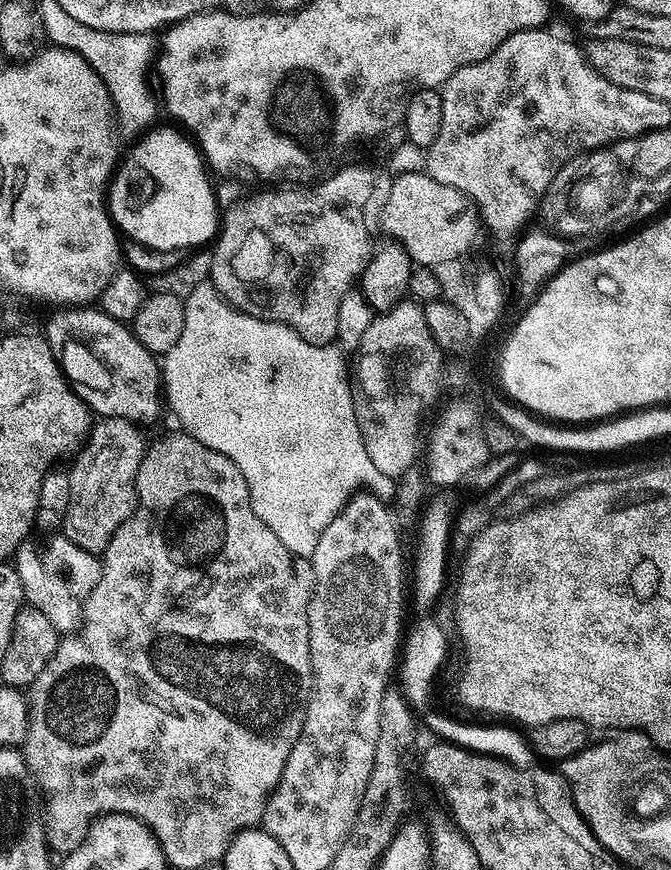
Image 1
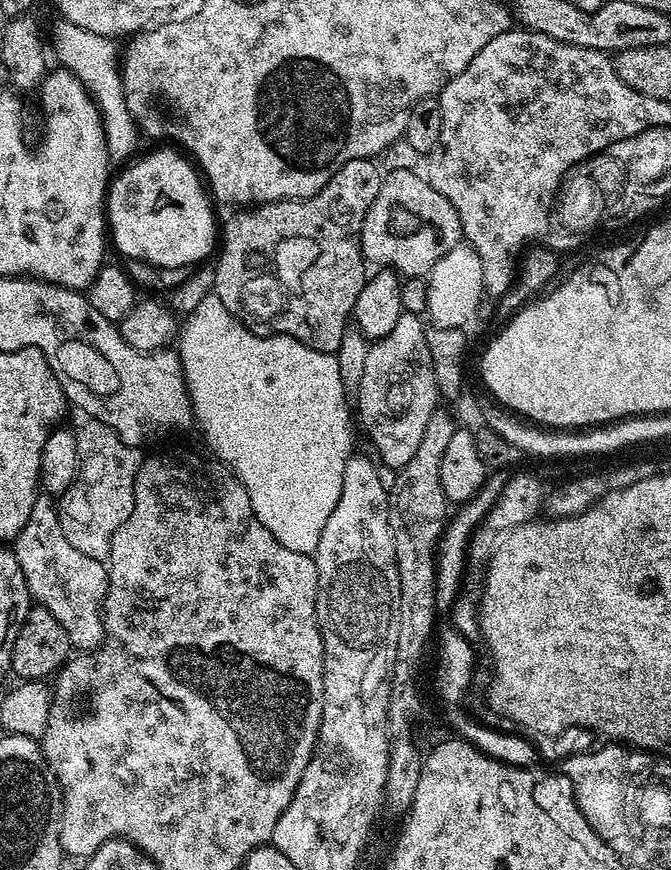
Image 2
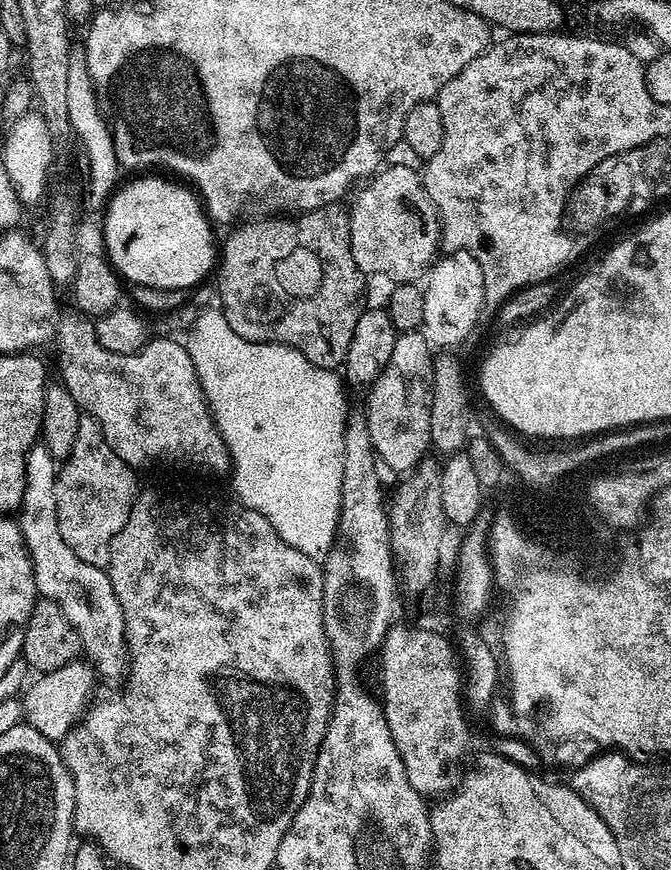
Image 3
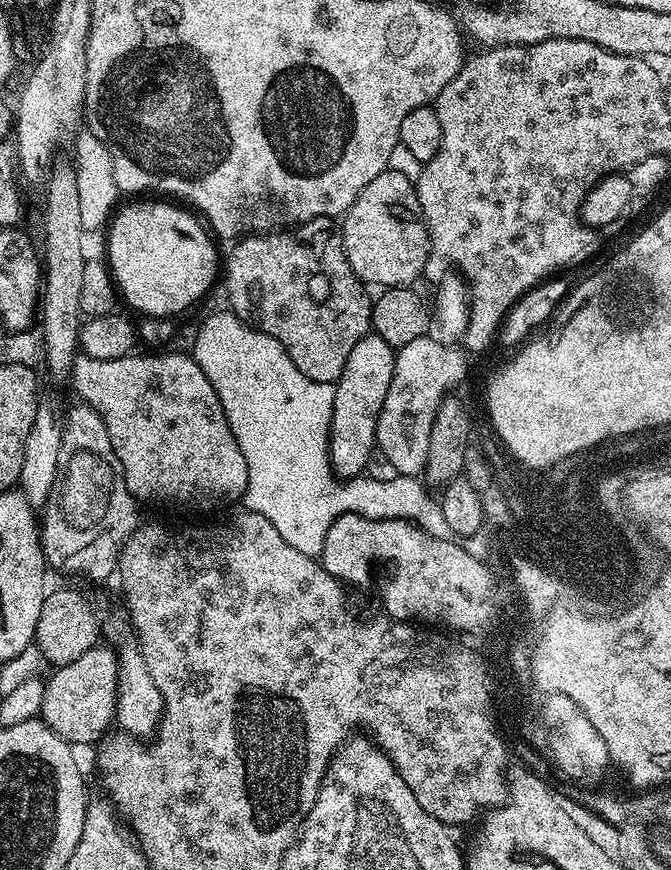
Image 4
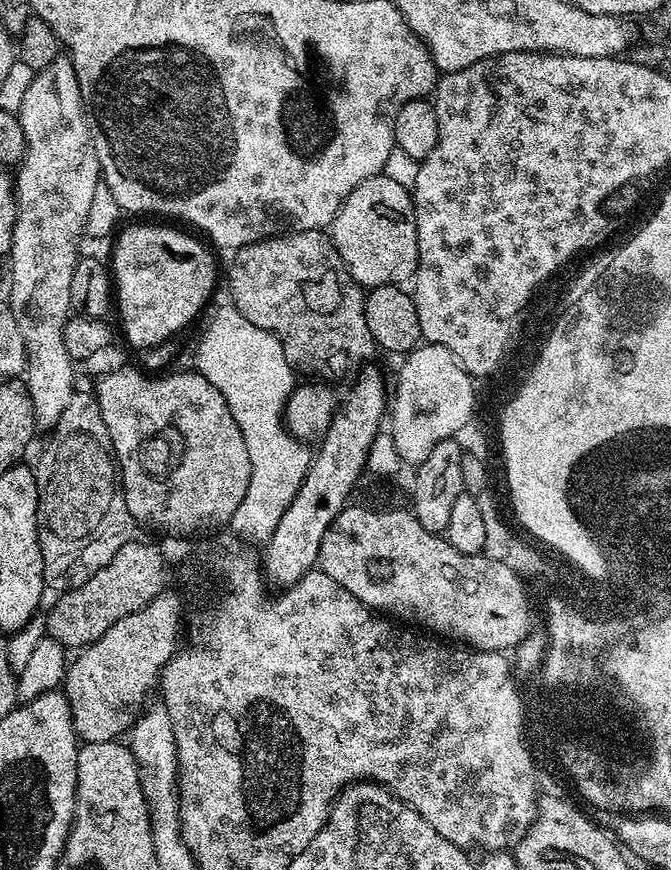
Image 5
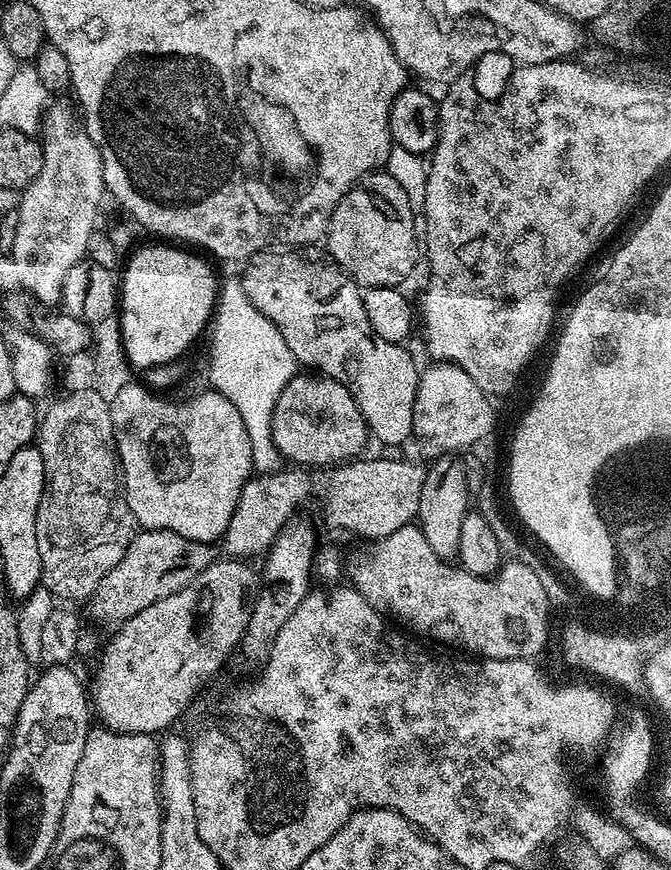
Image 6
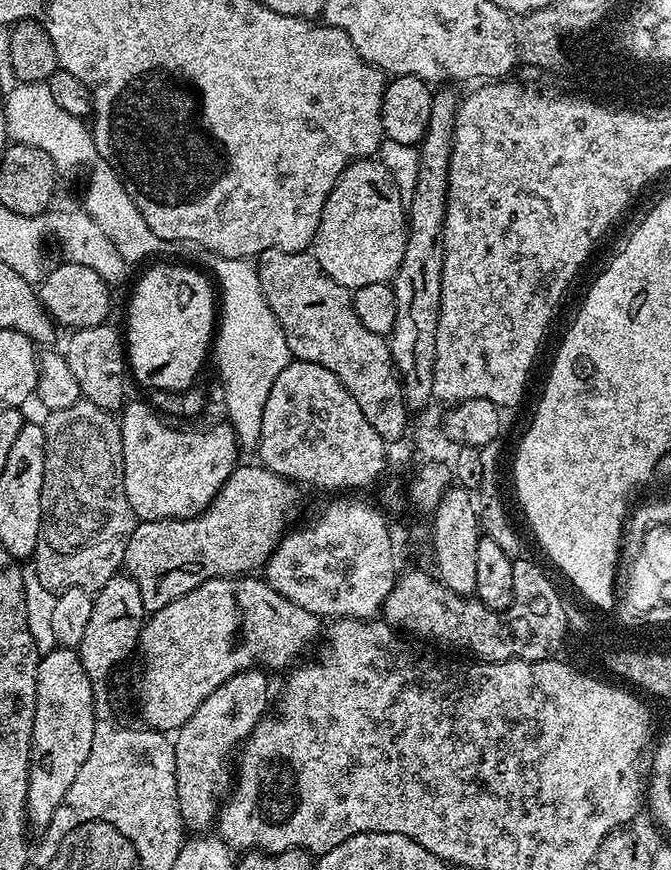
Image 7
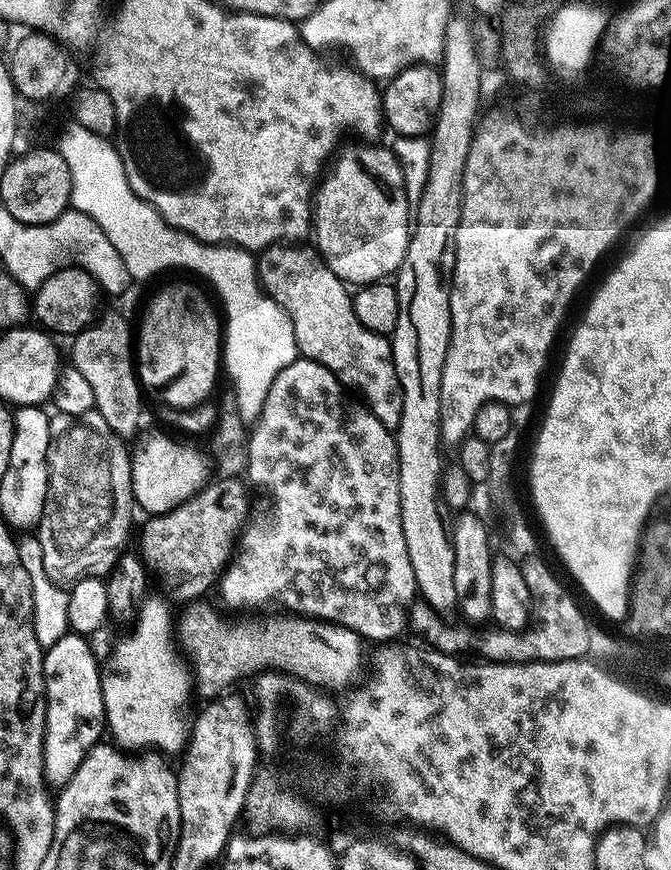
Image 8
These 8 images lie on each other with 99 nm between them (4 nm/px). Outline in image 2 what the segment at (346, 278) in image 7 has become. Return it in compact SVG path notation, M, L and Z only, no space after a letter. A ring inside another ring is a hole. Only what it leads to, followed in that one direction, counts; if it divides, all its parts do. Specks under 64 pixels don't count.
M416 170L389 172L381 179L378 194L364 215L360 231L360 249L364 251L365 261L384 270L391 269L404 278L427 277L435 263L448 251L454 250L461 240L458 210L454 210L454 206L450 206L450 202L442 198L442 194L438 194L438 190L434 190L434 186L430 186L427 179Z

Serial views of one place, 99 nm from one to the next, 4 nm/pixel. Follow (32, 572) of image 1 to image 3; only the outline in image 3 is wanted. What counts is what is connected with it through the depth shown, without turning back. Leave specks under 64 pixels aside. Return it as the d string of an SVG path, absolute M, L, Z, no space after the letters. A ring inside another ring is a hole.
M43 442L35 444L26 454L26 490L18 509L18 523L34 566L36 591L43 599L58 602L62 614L66 614L70 626L74 626L78 634L83 655L91 661L95 671L103 679L105 676L108 680L123 681L128 674L130 657L122 606L107 571L82 562L82 558L66 546L58 530L57 471L58 461Z

